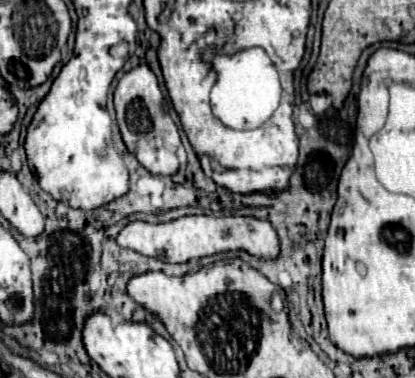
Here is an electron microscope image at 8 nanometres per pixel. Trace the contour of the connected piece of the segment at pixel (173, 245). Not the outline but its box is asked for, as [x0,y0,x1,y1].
[116,216,280,262]

